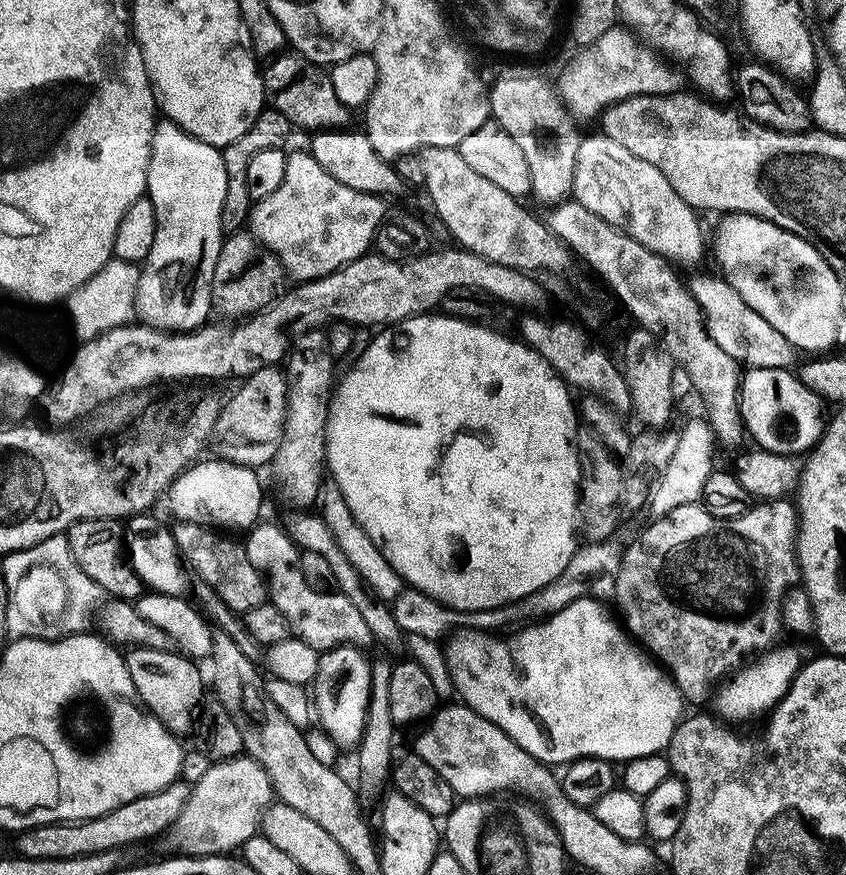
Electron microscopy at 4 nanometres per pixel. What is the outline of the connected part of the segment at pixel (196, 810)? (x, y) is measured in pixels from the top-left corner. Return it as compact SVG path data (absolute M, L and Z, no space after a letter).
M247 754L236 756L221 764L213 764L206 778L195 784L190 802L186 802L186 810L182 810L166 839L172 843L176 851L173 853L188 858L239 853L244 844L261 831L264 813L273 803L271 778L266 770Z

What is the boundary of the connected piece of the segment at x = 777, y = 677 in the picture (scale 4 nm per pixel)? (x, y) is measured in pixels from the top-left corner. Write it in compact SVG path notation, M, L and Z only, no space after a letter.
M780 646L771 652L763 653L747 666L741 667L727 682L719 685L714 696L714 705L716 704L714 712L721 721L752 720L763 712L764 715L771 713L779 704L780 699L790 690L794 678L802 667L799 650L784 647Z

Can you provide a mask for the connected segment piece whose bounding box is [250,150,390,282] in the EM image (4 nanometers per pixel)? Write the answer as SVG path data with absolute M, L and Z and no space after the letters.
M311 151L292 152L288 157L282 186L265 200L254 204L250 231L262 247L279 258L285 273L291 279L293 276L293 281L321 280L373 251L376 235L390 216L384 204L387 203L379 196L355 192L350 190L350 186L342 186L342 182L336 178L330 178L330 174L326 174L326 170L314 162Z

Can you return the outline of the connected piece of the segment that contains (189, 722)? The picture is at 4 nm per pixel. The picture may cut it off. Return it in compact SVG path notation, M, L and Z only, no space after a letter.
M141 648L131 649L127 653L126 659L130 678L134 678L134 686L138 690L144 707L158 717L177 737L184 738L187 732L189 735L195 729L198 713L206 699L206 693L204 693L206 676L205 673L204 676L200 673L201 665L197 661L176 652L159 652L158 650L142 650Z

